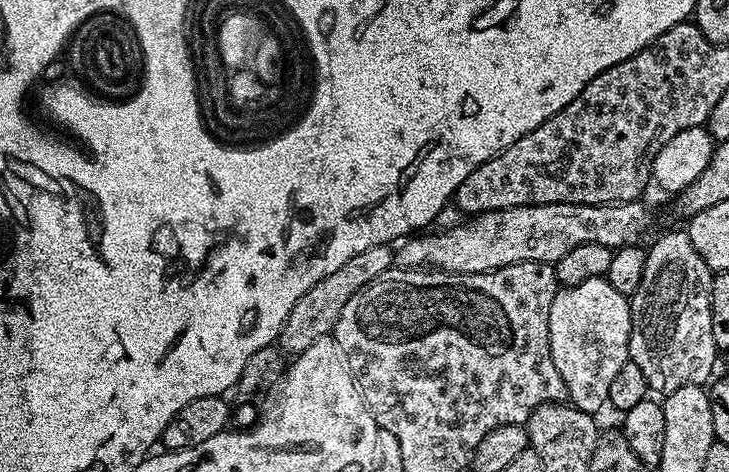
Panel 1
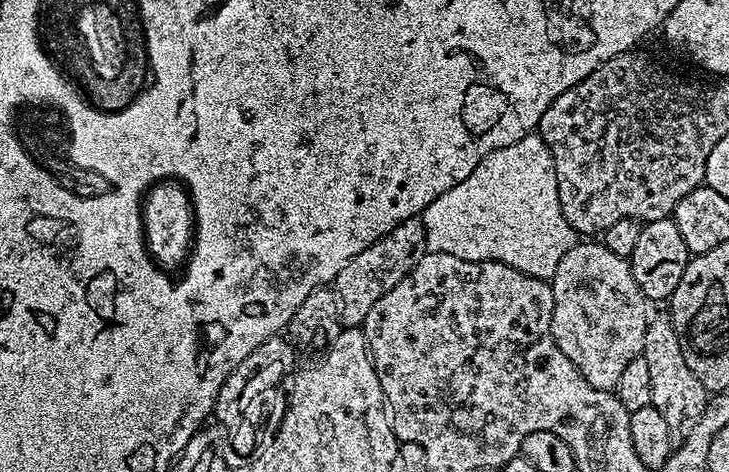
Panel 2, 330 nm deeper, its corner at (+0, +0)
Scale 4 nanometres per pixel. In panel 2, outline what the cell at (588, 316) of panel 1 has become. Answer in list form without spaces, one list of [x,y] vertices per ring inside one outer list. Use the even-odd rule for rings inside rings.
[[[577,242],[566,258],[558,262],[558,270],[552,275],[550,283],[554,294],[552,333],[554,342],[558,342],[558,350],[574,362],[590,386],[615,389],[624,367],[642,355],[650,319],[649,301],[645,300],[642,290],[638,290],[638,282],[634,282],[631,263],[618,258],[618,254],[610,254],[602,242]]]

